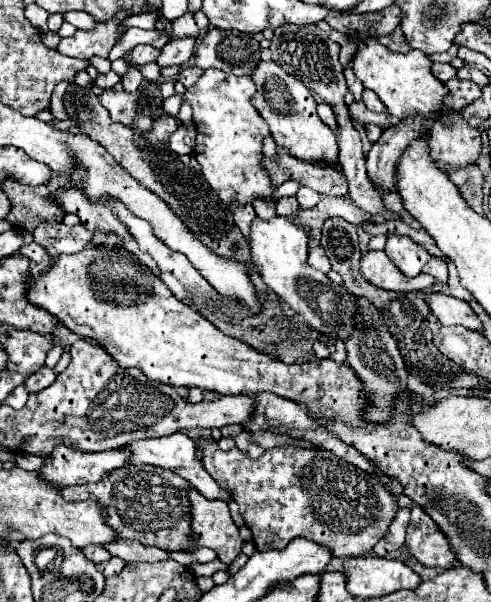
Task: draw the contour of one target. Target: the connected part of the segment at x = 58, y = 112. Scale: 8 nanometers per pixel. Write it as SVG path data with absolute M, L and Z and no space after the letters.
M66 80L58 82L56 88L54 88L54 92L52 92L50 112L52 112L54 118L58 118L58 120L66 120L66 110L64 110L64 106L62 106L62 98L64 98L64 92L66 92L66 88L68 88L66 84L70 84L70 82L66 82Z

